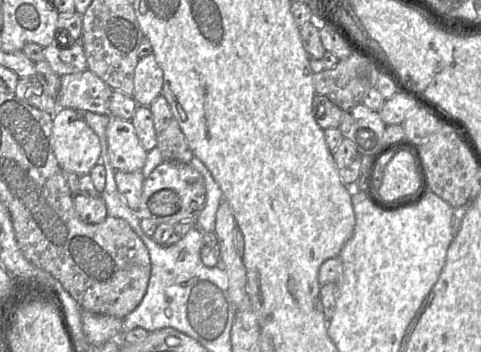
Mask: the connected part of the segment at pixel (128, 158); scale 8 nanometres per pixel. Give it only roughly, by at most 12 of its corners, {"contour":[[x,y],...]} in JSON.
{"contour":[[112,117],[106,130],[116,171],[142,170],[147,159],[131,120]]}

